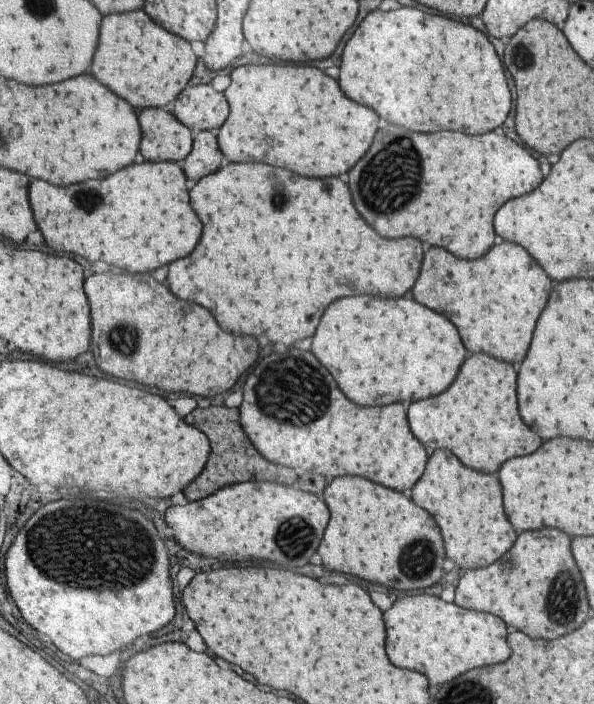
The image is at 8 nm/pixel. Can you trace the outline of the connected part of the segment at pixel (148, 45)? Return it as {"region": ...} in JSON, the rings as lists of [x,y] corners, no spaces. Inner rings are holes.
{"region":[[[139,9],[105,17],[101,27],[101,41],[97,43],[97,51],[88,73],[98,82],[106,82],[114,94],[122,94],[122,98],[132,102],[133,107],[169,108],[189,85],[197,60],[188,40],[165,30]]]}

